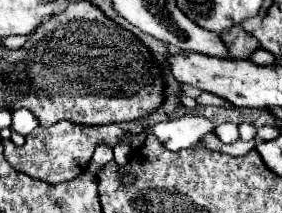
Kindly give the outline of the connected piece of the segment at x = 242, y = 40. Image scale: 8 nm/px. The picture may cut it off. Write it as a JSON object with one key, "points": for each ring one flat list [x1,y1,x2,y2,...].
{"points":[[234,26,232,30,226,30,220,34,222,42,228,48,230,58,250,58,250,54,260,48,260,42,242,30,242,26]]}

